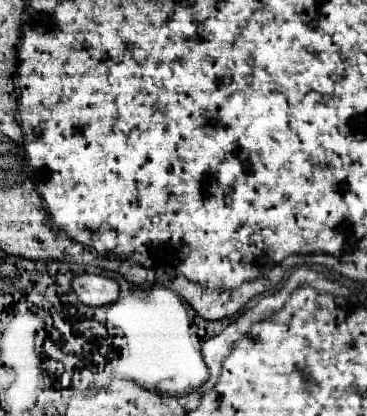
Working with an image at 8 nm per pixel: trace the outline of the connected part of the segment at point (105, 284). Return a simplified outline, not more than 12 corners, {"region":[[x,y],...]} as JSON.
{"region":[[97,274],[77,276],[73,290],[87,306],[107,306],[117,282]]}

